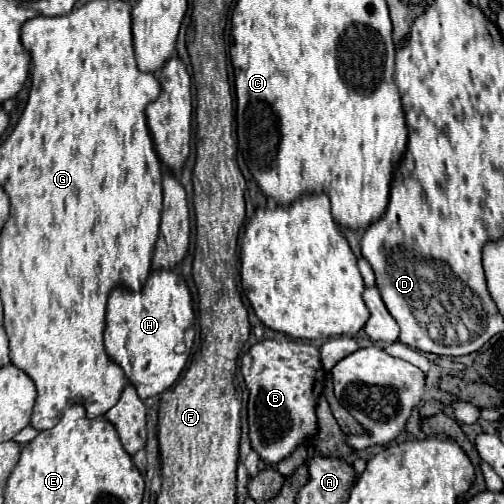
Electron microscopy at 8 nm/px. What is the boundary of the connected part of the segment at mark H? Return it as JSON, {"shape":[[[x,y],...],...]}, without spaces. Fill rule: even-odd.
{"shape":[[[172,269],[152,271],[140,293],[134,293],[122,285],[112,289],[106,307],[104,347],[112,361],[124,369],[140,399],[164,393],[180,377],[192,351],[194,319],[196,317],[188,285]],[[180,343],[184,343],[182,353],[176,351]]]}

